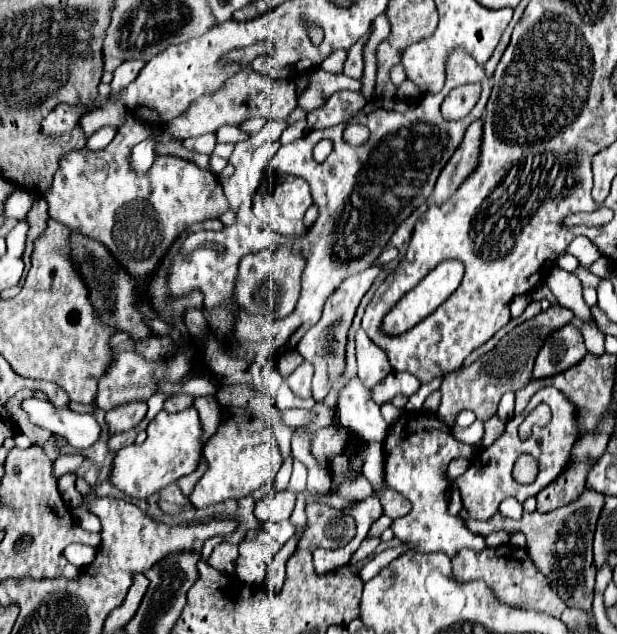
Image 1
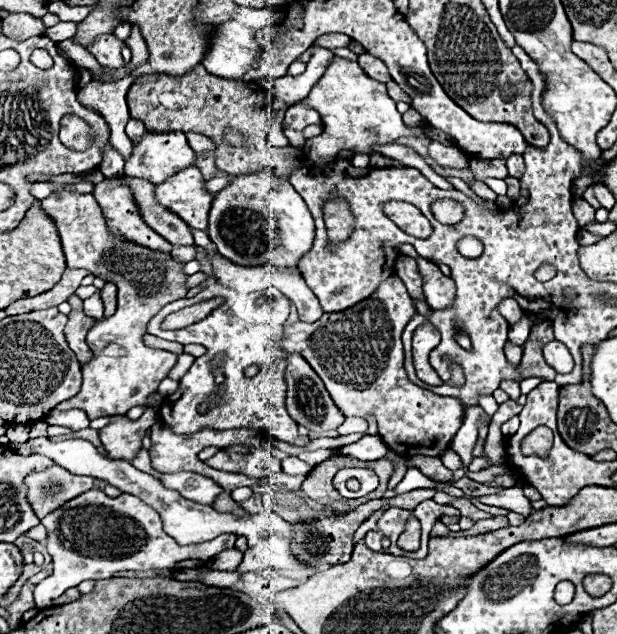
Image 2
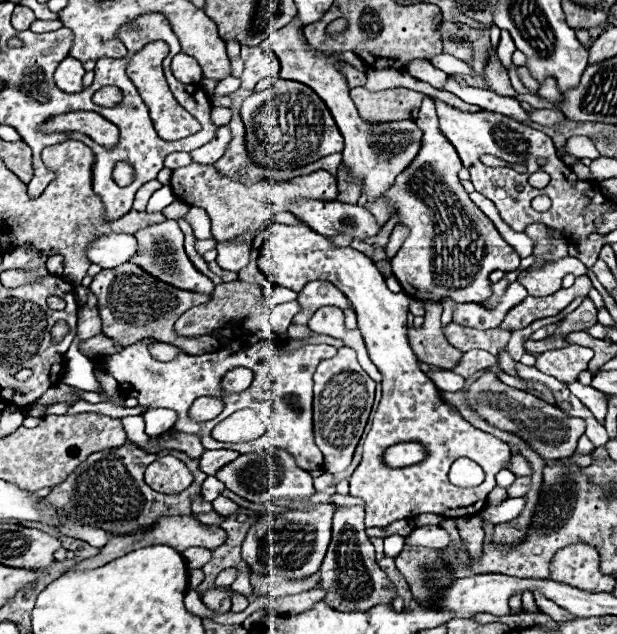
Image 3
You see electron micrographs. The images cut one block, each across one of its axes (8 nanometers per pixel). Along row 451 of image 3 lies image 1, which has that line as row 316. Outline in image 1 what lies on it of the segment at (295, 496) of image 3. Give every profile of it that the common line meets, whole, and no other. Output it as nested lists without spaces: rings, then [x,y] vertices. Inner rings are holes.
[[[260,250],[248,254],[240,260],[240,274],[236,284],[236,296],[240,306],[248,308],[252,314],[274,312],[278,308],[278,318],[288,316],[300,296],[300,274],[304,260],[290,250]]]

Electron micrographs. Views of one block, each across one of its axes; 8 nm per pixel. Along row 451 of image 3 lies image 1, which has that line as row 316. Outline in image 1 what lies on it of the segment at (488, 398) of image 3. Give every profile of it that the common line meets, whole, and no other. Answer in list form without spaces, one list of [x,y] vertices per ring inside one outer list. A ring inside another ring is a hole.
[[[552,304],[548,310],[542,310],[538,316],[512,328],[496,344],[496,348],[492,352],[484,354],[482,358],[478,358],[470,366],[462,366],[458,370],[448,372],[442,378],[442,386],[440,386],[440,394],[442,394],[440,406],[438,406],[440,418],[444,418],[444,422],[448,422],[448,426],[452,426],[454,416],[462,408],[472,410],[478,416],[478,420],[482,420],[482,422],[492,418],[496,414],[496,406],[498,406],[502,394],[518,392],[532,380],[532,366],[534,366],[534,360],[536,360],[544,340],[552,332],[556,332],[558,328],[570,324],[572,320],[574,320],[574,312],[570,308],[564,308],[560,304]]]

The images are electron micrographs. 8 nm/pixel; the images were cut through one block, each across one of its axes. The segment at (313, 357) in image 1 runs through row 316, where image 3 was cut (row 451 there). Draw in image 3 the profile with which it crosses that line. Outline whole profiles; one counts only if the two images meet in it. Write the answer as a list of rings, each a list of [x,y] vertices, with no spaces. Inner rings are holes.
[[[338,348],[338,354],[330,360],[322,360],[314,372],[314,404],[312,404],[312,412],[314,412],[314,440],[316,446],[320,448],[322,456],[324,456],[324,472],[336,474],[342,472],[350,466],[352,462],[352,454],[354,448],[364,432],[364,426],[368,422],[368,414],[374,402],[374,388],[376,382],[360,368],[358,360],[356,360],[356,352],[352,348]]]

